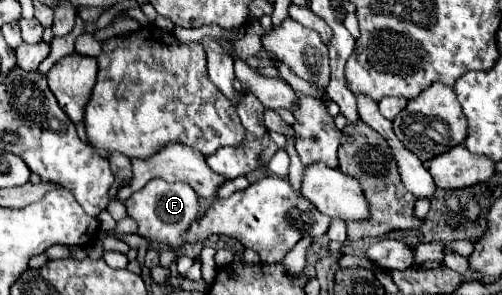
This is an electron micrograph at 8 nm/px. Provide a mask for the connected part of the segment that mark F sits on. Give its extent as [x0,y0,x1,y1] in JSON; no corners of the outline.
[125,178,201,246]

